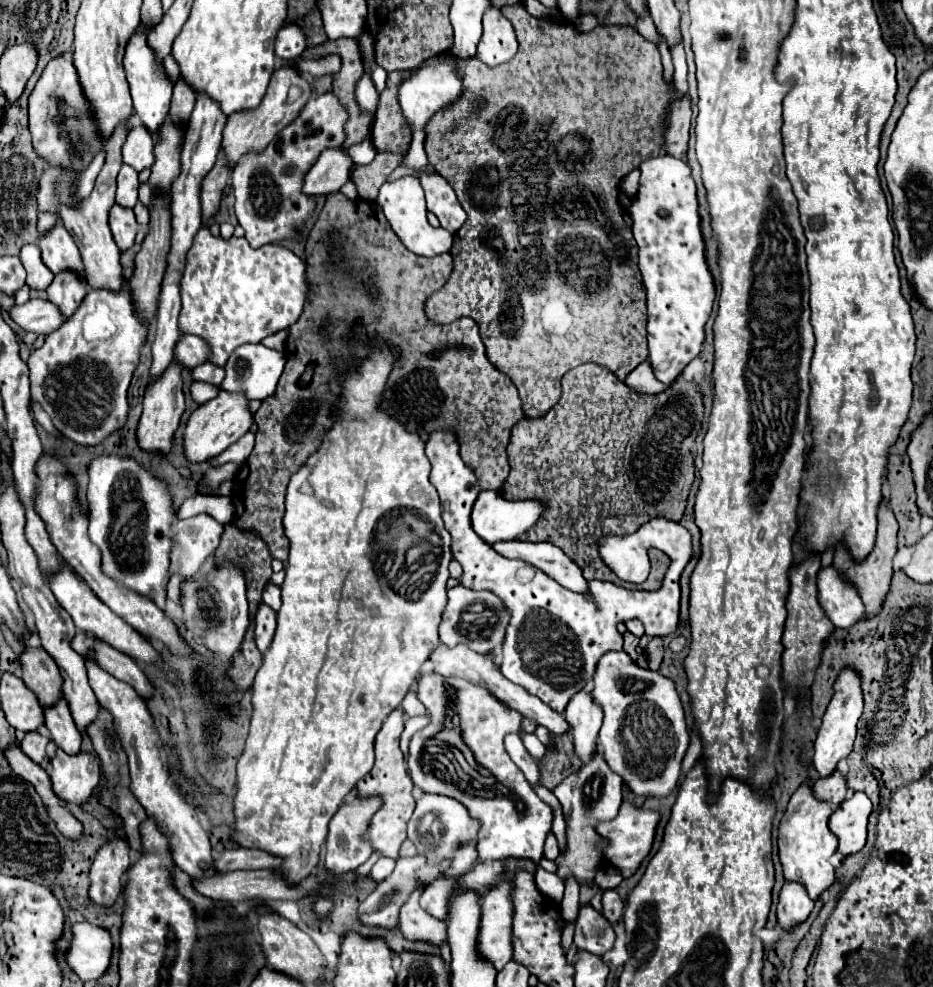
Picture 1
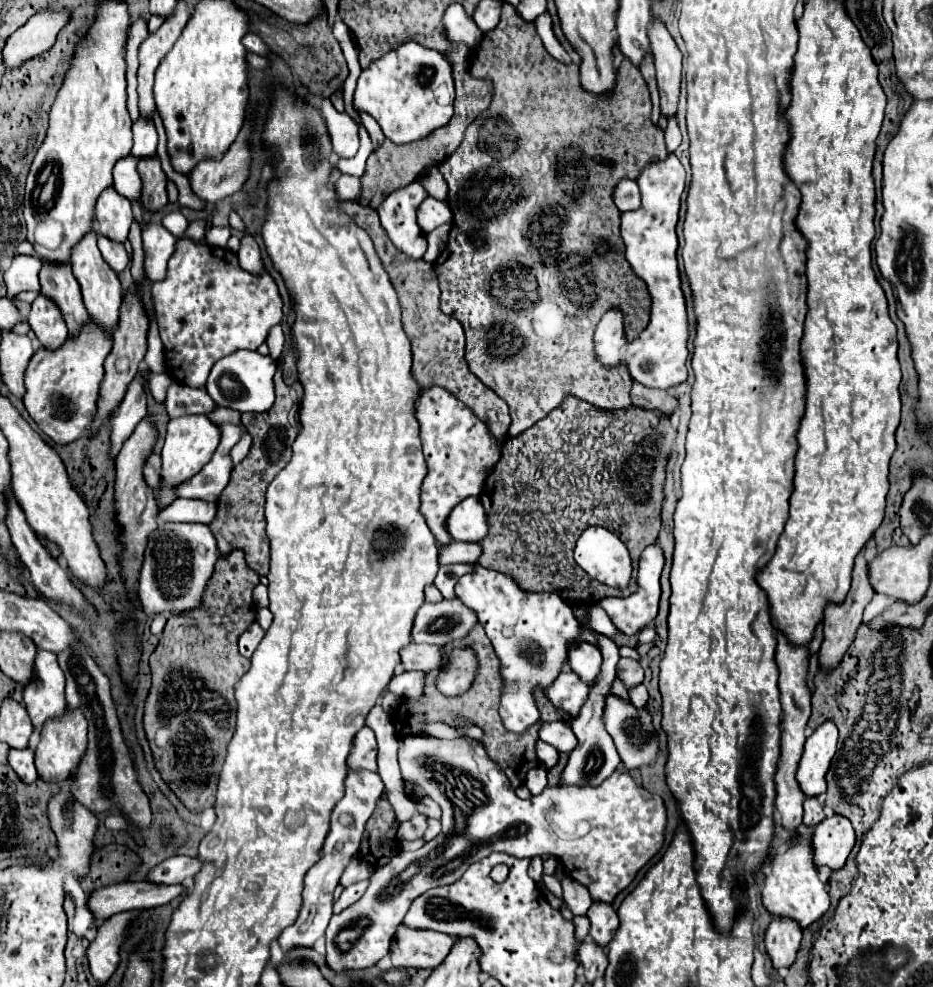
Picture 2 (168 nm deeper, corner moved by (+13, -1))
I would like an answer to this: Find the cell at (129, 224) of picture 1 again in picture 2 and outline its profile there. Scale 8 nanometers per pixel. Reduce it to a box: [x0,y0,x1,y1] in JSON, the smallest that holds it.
[99,237,129,273]

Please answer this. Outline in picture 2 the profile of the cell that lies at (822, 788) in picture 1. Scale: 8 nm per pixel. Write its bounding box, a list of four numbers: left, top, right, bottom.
[803,797,825,827]

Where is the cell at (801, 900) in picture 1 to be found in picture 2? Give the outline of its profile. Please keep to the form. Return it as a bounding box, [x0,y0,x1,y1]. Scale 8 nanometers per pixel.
[765,919,801,971]

